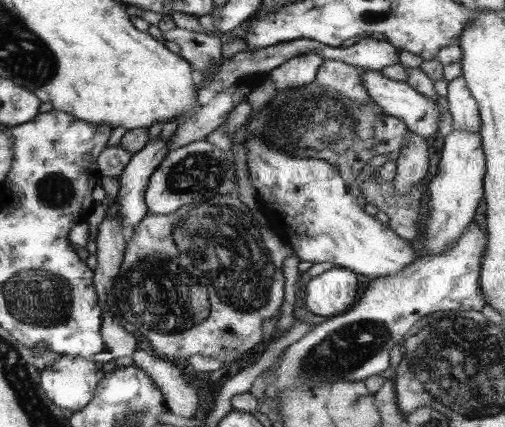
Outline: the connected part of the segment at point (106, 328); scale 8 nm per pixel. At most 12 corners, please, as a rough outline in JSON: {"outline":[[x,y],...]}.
{"outline":[[110,312],[102,314],[104,350],[96,363],[130,356],[137,349],[129,333]]}

